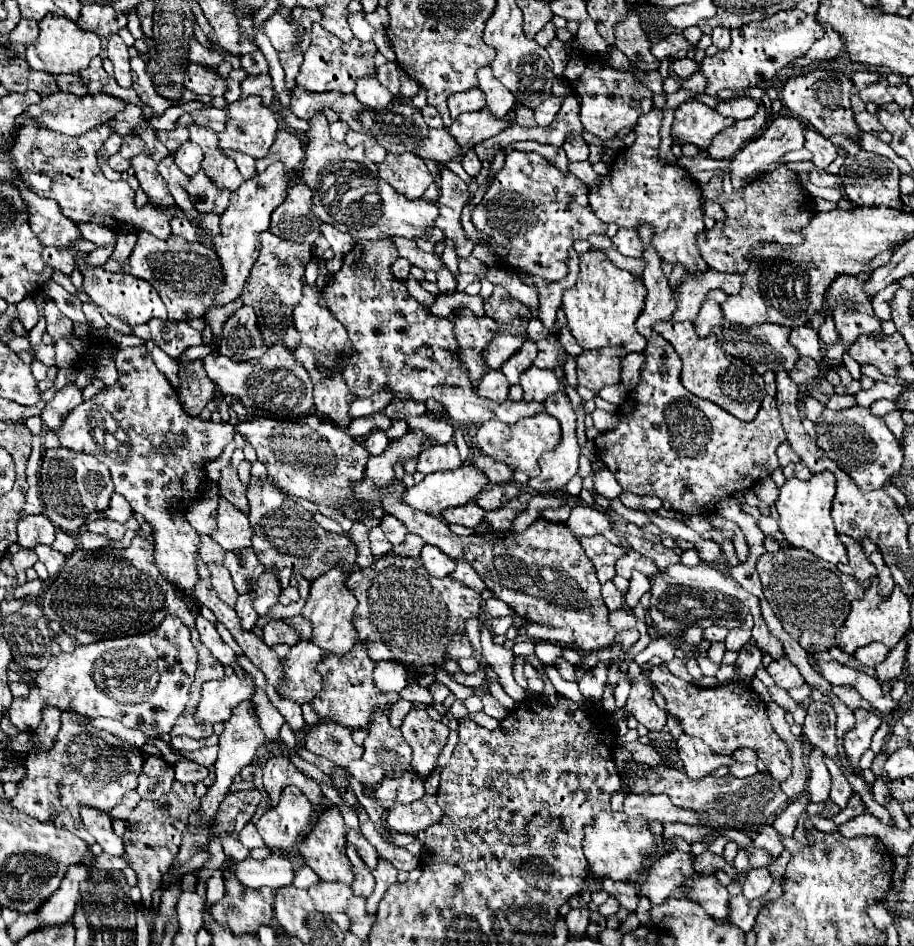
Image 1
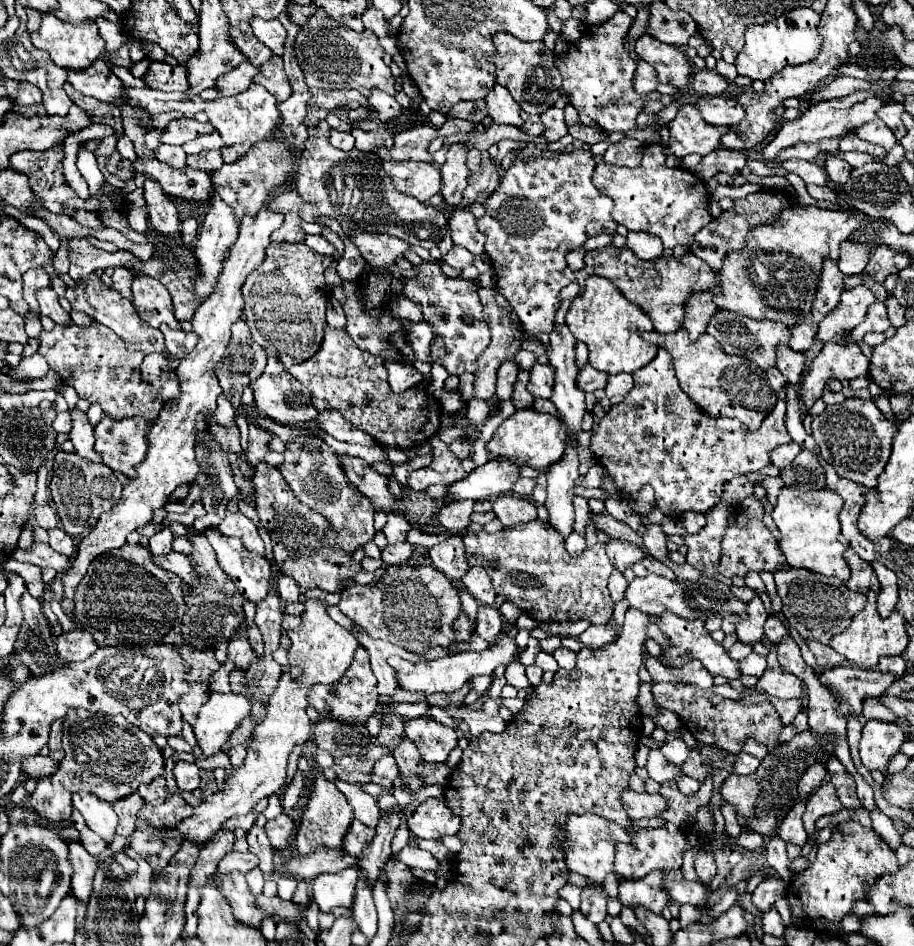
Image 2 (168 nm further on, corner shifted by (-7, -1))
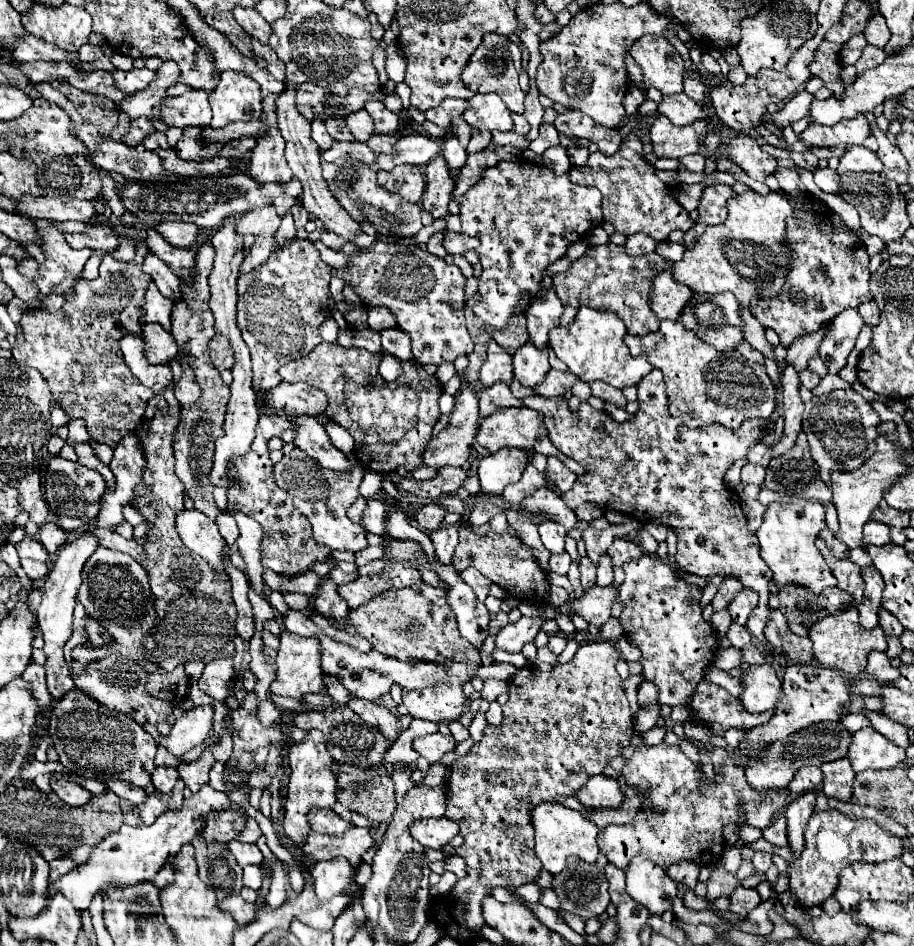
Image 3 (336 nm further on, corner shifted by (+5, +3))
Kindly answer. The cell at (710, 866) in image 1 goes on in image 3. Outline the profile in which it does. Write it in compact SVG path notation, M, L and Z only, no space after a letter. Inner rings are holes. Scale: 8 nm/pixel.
M680 861L672 867L668 867L666 871L674 881L680 881L680 883L686 883L688 889L694 889L696 887L696 881L698 881L698 873L700 873L700 867L692 861Z

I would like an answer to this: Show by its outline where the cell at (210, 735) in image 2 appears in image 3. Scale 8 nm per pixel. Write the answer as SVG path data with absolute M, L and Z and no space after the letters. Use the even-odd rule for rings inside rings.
M198 705L190 711L186 711L170 729L168 737L160 737L158 743L164 745L172 755L182 757L190 749L204 743L208 737L208 731L212 727L214 707L212 705Z

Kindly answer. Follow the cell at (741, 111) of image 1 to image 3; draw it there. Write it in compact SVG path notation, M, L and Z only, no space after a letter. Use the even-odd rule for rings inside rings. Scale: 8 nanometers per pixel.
M684 93L664 97L662 103L658 105L658 113L666 115L674 125L690 125L694 121L708 117L706 105L698 105L694 99L688 99L688 95Z

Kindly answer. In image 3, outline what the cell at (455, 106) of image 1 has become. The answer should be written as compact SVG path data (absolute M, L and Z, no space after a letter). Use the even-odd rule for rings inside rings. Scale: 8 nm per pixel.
M444 99L438 107L428 109L424 115L428 121L436 123L438 127L448 127L454 117L464 115L464 107L468 107L468 105L462 99Z

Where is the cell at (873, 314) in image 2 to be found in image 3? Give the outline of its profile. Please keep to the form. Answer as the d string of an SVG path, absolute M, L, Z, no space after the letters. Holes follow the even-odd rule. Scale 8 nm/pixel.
M858 309L842 311L828 329L820 345L820 357L824 359L830 373L838 373L846 365L848 353L854 349L856 337L864 327L864 319L860 319Z

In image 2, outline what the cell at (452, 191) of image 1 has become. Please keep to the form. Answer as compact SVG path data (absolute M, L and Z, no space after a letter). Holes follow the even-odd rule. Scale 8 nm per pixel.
M454 209L448 219L450 235L454 245L466 247L472 255L484 253L484 235L476 227L476 219L470 213L470 209Z

